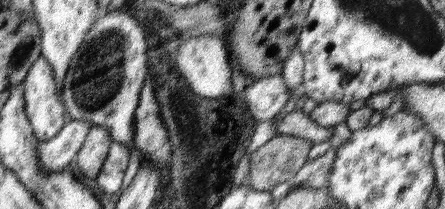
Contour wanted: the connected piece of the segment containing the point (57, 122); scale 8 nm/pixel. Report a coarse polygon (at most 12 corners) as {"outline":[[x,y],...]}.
{"outline":[[41,56],[23,83],[25,115],[39,142],[69,120]]}

